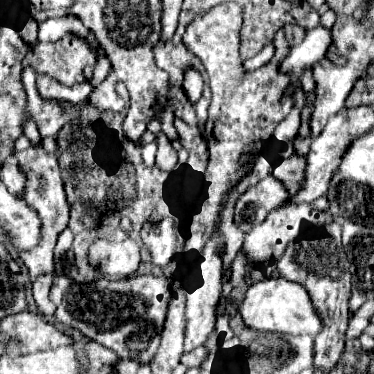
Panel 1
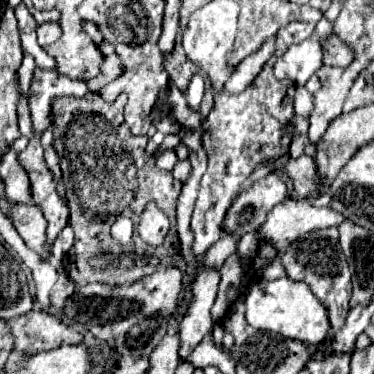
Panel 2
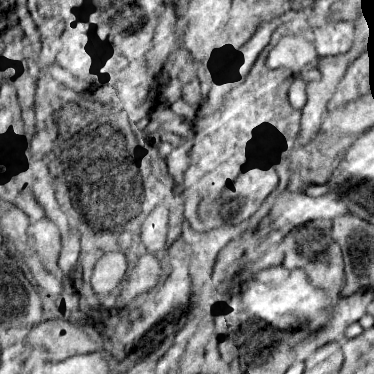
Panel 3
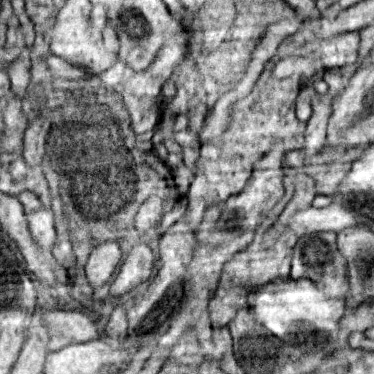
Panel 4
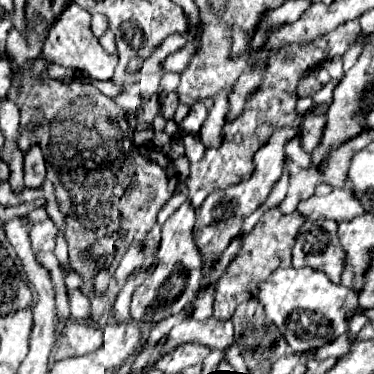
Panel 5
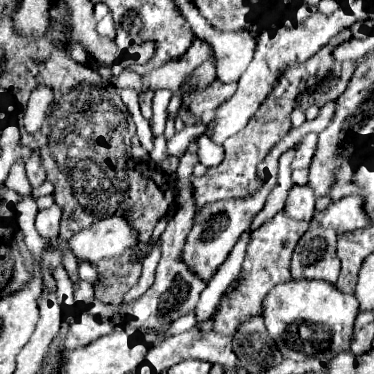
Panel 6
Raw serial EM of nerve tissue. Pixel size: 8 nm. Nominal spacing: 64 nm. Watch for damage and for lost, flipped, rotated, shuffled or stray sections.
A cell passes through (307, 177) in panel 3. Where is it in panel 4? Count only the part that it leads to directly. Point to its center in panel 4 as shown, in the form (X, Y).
(329, 170)

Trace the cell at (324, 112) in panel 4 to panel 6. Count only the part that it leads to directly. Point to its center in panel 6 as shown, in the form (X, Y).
(306, 150)

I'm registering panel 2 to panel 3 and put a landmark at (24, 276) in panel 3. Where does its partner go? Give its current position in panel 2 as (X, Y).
(18, 265)

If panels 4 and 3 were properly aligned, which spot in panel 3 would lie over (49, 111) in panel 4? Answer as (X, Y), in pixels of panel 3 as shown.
(55, 122)

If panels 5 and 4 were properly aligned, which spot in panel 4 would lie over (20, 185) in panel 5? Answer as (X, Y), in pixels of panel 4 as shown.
(21, 174)

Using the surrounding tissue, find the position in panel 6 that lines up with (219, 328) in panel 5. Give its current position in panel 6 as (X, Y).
(218, 339)

